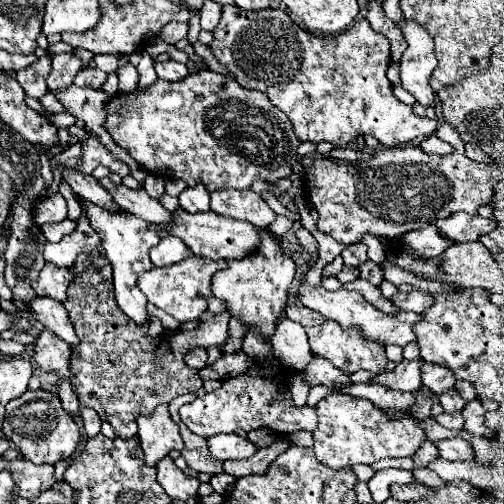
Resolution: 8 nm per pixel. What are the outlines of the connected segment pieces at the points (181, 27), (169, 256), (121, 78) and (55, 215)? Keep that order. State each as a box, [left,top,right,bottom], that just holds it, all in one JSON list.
[[160,22,188,44],[150,236,192,268],[116,64,138,92],[34,194,66,224]]

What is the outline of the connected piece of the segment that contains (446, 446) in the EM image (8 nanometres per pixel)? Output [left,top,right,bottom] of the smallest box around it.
[434,436,474,460]

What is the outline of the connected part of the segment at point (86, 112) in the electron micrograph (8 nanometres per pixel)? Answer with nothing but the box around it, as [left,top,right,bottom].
[54,86,148,184]

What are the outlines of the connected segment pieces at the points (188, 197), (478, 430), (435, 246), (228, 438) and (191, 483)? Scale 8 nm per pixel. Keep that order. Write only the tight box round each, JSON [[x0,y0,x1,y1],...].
[[178,184,210,212],[462,400,490,438],[404,224,452,258],[206,434,256,460],[156,456,198,500]]

